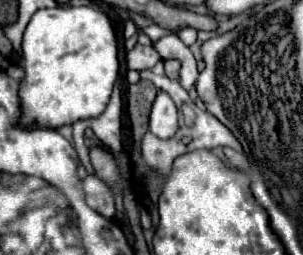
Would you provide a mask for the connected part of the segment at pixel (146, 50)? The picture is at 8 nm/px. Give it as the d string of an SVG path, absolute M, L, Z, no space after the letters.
M136 44L132 50L128 50L126 54L126 66L130 70L148 70L152 68L156 62L160 60L160 54L154 50L154 46L142 46L142 44Z

